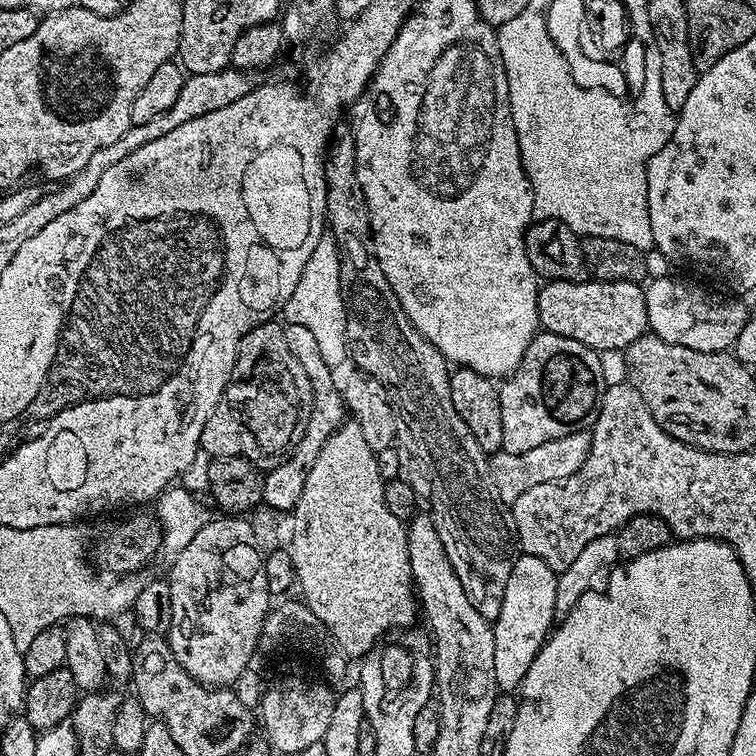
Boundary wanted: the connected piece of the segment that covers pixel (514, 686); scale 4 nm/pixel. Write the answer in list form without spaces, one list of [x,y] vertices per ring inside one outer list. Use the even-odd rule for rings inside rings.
[[[517,555],[506,582],[506,594],[502,594],[502,610],[498,610],[498,618],[492,624],[494,678],[501,693],[512,694],[519,689],[530,670],[530,662],[534,662],[538,650],[553,631],[557,619],[554,606],[557,575],[546,562],[542,562],[542,558]]]

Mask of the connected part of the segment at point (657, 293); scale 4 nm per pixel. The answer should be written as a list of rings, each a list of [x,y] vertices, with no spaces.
[[[671,275],[663,276],[657,280],[649,279],[644,288],[646,298],[646,314],[648,315],[648,327],[650,332],[668,343],[678,346],[689,347],[692,350],[708,352],[727,352],[733,347],[742,334],[742,326],[746,326],[749,305],[743,304],[743,299],[729,298],[727,295],[715,296],[712,292],[707,292],[704,288],[695,288],[692,284],[687,284],[684,280],[672,280]]]

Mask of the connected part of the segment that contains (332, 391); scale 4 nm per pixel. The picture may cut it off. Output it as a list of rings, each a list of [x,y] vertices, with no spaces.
[[[285,323],[284,337],[286,338],[286,346],[290,346],[290,354],[294,354],[294,358],[298,358],[298,362],[306,370],[306,374],[310,378],[313,397],[318,398],[318,406],[312,409],[312,417],[302,442],[298,442],[295,450],[278,467],[271,469],[264,476],[264,485],[262,486],[263,503],[274,510],[291,512],[302,494],[304,483],[306,482],[306,474],[310,470],[310,466],[314,466],[318,454],[322,454],[322,446],[326,446],[330,434],[334,434],[339,430],[341,424],[344,423],[346,409],[344,406],[344,394],[341,385],[338,383],[338,376],[336,380],[337,373],[330,366],[326,366],[312,331],[306,330],[306,326]]]

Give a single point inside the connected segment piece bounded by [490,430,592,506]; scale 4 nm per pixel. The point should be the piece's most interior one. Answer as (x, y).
(552, 462)

